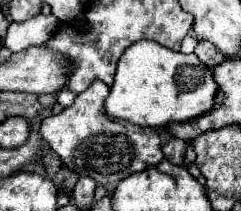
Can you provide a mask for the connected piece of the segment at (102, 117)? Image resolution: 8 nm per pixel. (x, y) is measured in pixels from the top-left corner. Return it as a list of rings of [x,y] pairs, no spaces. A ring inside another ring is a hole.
[[[95,80],[85,92],[77,94],[73,106],[41,122],[43,140],[65,162],[65,166],[75,170],[79,176],[97,180],[97,184],[103,186],[117,184],[135,172],[157,166],[163,160],[159,134],[153,128],[141,128],[107,116],[103,108],[107,96],[109,86],[101,80]]]

